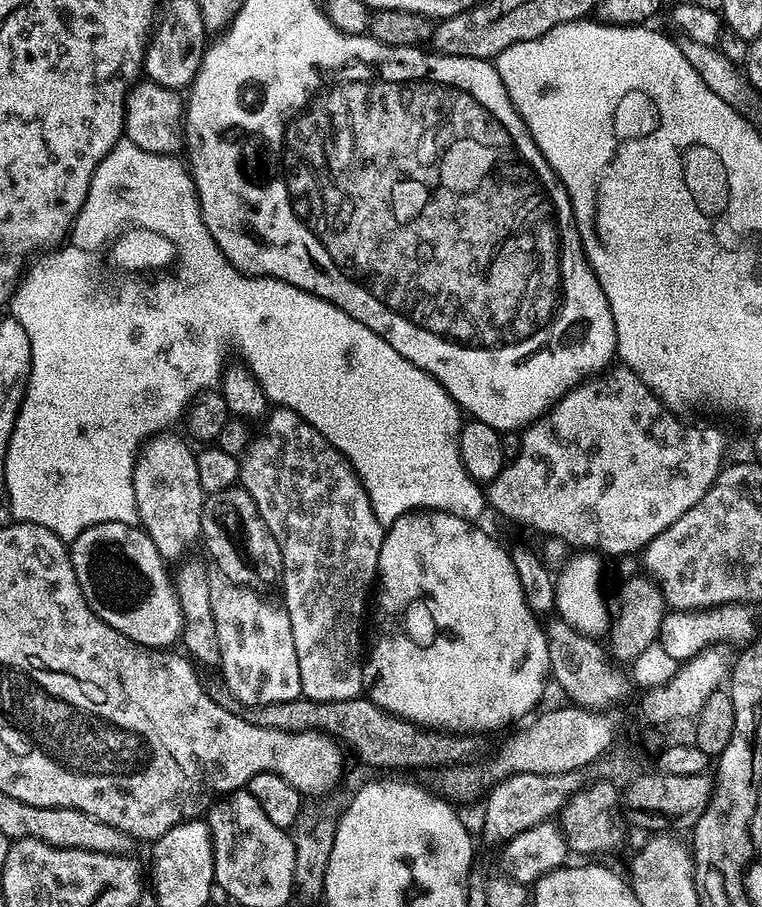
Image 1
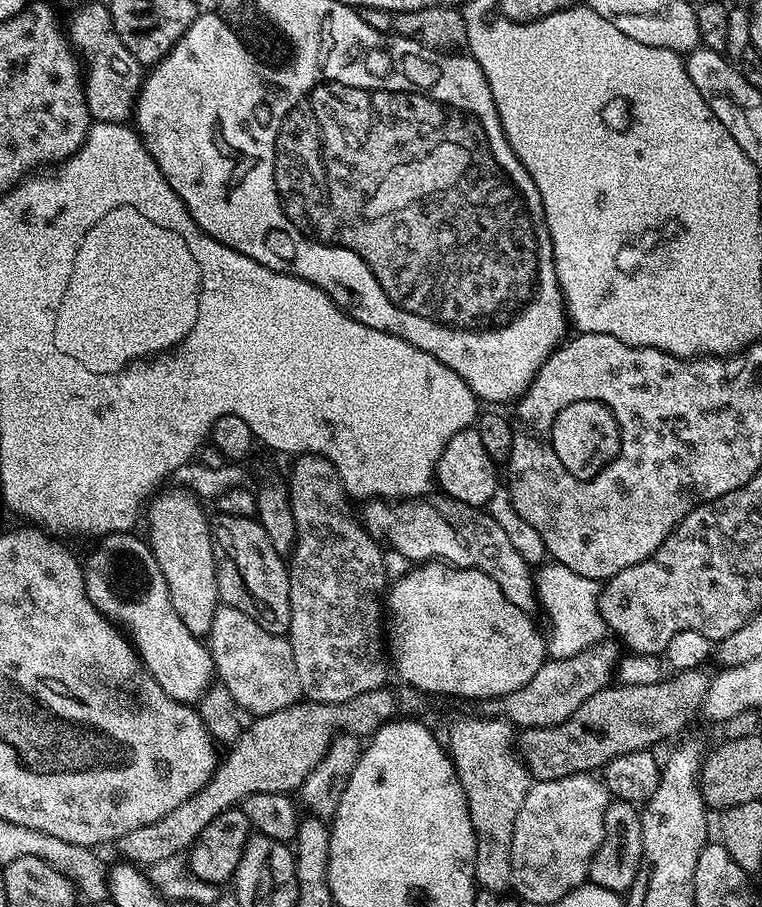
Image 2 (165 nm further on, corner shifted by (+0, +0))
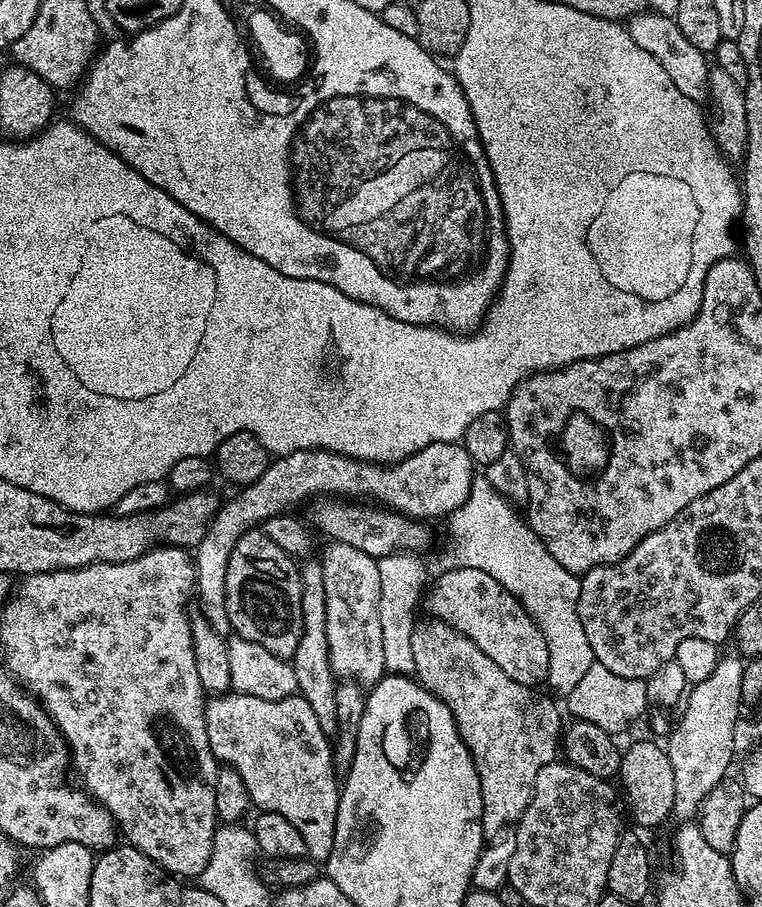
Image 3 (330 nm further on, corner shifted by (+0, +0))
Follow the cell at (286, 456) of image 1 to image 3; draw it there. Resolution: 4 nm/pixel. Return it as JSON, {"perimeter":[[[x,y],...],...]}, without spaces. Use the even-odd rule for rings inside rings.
{"perimeter":[[[335,542],[322,555],[322,579],[326,581],[326,638],[330,642],[330,666],[337,678],[354,680],[361,686],[376,684],[386,674],[385,651],[382,650],[382,627],[379,613],[379,574],[377,557],[362,554],[354,546]]]}

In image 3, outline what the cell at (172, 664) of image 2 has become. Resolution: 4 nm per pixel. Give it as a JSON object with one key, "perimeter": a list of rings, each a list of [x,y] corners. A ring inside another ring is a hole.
{"perimeter":[[[229,690],[213,695],[205,703],[204,717],[210,750],[216,755],[217,761],[242,774],[242,782],[246,782],[246,790],[253,805],[260,812],[282,814],[282,818],[298,826],[298,834],[302,834],[306,842],[308,856],[317,862],[327,861],[334,846],[342,784],[332,761],[330,738],[324,733],[322,726],[318,726],[318,718],[314,715],[310,702],[306,702],[306,698],[299,694],[281,700],[267,700]]]}

